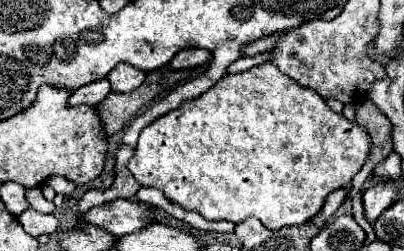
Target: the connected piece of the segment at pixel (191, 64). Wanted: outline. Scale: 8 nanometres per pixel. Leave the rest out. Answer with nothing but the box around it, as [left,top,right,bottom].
[170,48,212,70]

